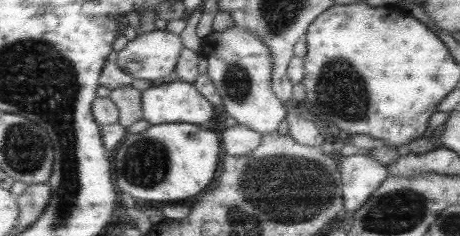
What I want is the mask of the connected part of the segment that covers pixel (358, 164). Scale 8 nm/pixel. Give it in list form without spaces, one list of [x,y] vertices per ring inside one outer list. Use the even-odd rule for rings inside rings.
[[[355,154],[338,162],[342,180],[342,200],[347,214],[353,214],[379,185],[388,177],[387,167],[376,162],[372,156]]]

